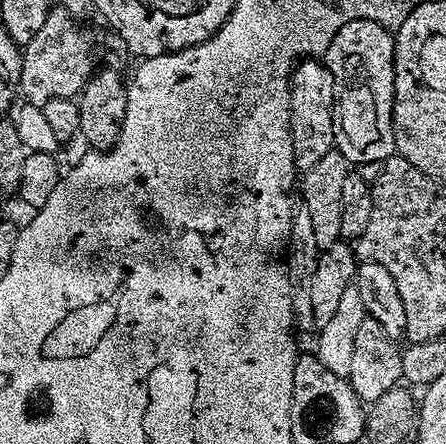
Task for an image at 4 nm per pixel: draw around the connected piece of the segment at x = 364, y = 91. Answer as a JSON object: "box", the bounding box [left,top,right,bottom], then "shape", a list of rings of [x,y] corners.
{"box":[325,18,395,164],"shape":[[[358,18],[349,20],[333,36],[325,55],[327,71],[333,76],[333,116],[334,149],[345,156],[349,164],[355,162],[375,162],[382,164],[385,159],[395,154],[393,140],[393,80],[395,79],[395,36],[388,27],[373,20]]]}

